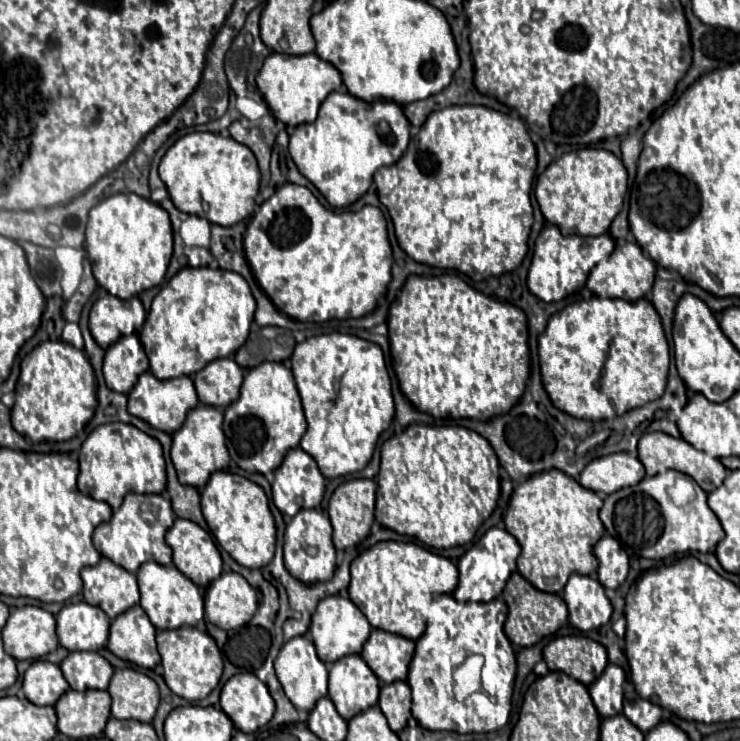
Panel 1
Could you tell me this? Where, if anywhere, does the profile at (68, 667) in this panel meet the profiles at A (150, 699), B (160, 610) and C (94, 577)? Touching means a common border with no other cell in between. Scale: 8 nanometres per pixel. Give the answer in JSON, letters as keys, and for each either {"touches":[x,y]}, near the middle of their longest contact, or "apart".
{"A":{"touches":[110,679]},"B":"apart","C":"apart"}

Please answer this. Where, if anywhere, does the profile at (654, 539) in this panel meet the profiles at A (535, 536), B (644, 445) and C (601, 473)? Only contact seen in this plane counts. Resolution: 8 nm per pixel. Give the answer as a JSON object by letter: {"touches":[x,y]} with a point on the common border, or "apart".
{"A":{"touches":[599,516]},"B":{"touches":[683,473]},"C":{"touches":[625,487]}}

